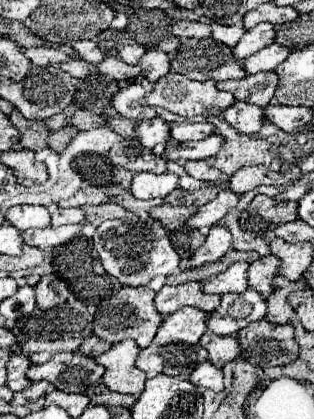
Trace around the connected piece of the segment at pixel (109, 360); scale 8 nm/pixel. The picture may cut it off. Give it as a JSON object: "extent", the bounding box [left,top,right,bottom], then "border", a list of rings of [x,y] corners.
{"extent":[95,340,145,396],"border":[[[123,340],[113,344],[107,352],[95,358],[97,364],[105,368],[103,384],[113,392],[123,392],[139,396],[145,386],[145,372],[135,368],[135,360],[141,348],[133,340]]]}

